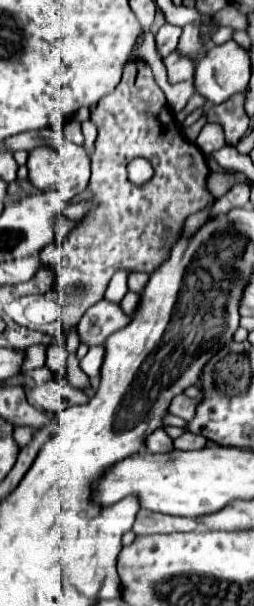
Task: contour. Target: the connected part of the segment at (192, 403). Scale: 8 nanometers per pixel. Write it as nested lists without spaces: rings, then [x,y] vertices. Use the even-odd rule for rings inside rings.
[[[180,394],[180,396],[176,396],[176,398],[172,400],[170,412],[176,414],[176,416],[180,416],[180,418],[184,418],[184,420],[190,420],[190,418],[196,416],[196,406],[198,406],[198,402],[200,402],[200,400],[196,400],[196,398],[188,398],[188,396]]]

